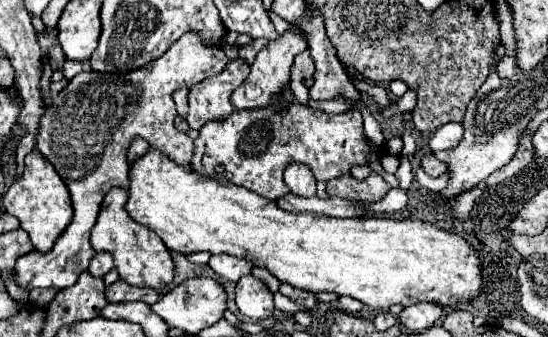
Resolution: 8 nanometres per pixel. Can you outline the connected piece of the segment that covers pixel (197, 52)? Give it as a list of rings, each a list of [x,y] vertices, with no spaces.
[[[184,34],[180,42],[160,56],[152,66],[128,74],[76,74],[70,84],[52,100],[52,108],[40,118],[38,150],[52,162],[64,180],[74,208],[74,218],[54,242],[48,254],[32,250],[16,262],[16,282],[24,288],[54,288],[62,290],[76,284],[76,278],[88,270],[96,250],[90,246],[90,230],[96,224],[100,206],[110,188],[128,188],[126,150],[134,136],[142,136],[152,148],[164,152],[180,166],[188,166],[192,158],[192,138],[174,128],[172,92],[190,88],[214,74],[220,74],[228,64],[224,50],[208,50],[200,46],[196,34]]]

